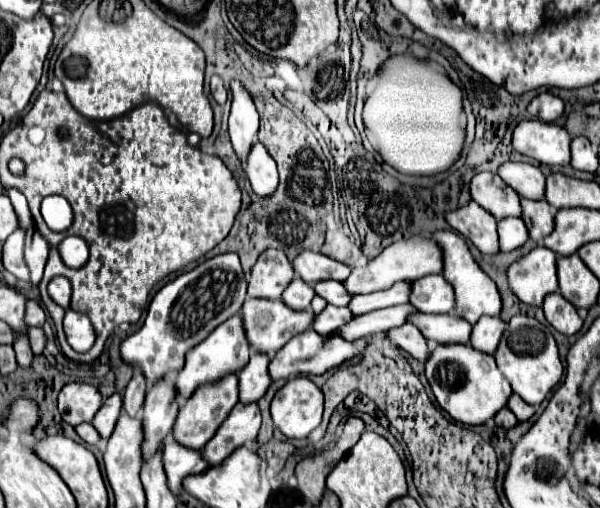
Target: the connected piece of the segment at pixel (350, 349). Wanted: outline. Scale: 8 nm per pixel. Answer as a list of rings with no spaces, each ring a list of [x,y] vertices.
[[[313,329],[309,331],[303,331],[299,335],[295,335],[269,363],[269,377],[271,377],[271,383],[279,381],[279,379],[289,379],[293,373],[295,375],[321,375],[325,373],[327,369],[335,367],[335,365],[341,365],[343,361],[351,359],[353,355],[357,353],[363,353],[367,345],[367,339],[359,339],[359,341],[343,341],[341,337],[323,337],[323,335],[317,335]]]

